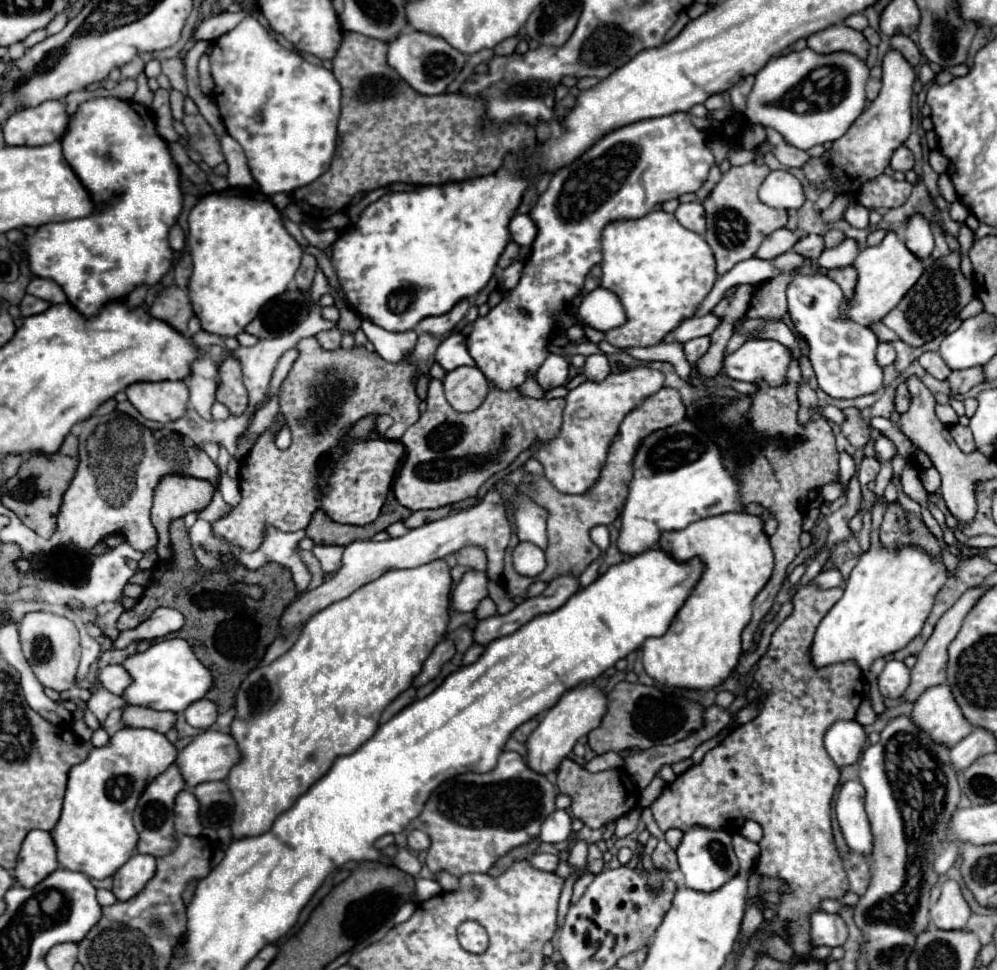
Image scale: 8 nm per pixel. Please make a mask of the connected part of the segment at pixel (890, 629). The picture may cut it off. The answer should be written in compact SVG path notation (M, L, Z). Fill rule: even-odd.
M872 535L872 545L852 569L842 599L826 613L816 629L810 647L812 665L826 667L854 661L862 673L868 673L876 659L904 649L922 631L932 611L934 595L944 583L946 567L940 559L930 559L920 547L886 549L880 539Z

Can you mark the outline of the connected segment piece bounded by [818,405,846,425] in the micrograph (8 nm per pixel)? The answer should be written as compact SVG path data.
M828 405L826 409L818 409L818 413L820 413L820 415L824 415L826 419L830 419L830 421L838 423L838 425L842 425L842 423L846 421L846 415L844 415L844 411L840 411L840 409L832 407L832 405Z

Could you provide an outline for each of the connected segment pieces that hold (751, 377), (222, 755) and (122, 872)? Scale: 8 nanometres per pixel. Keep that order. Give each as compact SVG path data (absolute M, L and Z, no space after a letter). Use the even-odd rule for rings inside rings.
M750 339L740 349L728 353L722 361L722 373L730 379L748 383L766 381L770 385L782 385L790 363L790 351L778 341Z
M202 731L188 743L176 759L186 789L194 789L204 781L226 779L230 767L238 763L240 753L234 739L228 733Z
M136 853L114 875L114 895L118 901L128 901L144 889L156 873L156 857Z

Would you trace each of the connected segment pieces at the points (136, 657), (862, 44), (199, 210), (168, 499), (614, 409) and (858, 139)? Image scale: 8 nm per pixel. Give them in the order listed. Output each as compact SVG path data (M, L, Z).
M166 639L158 641L142 653L128 655L122 661L122 667L128 671L132 683L122 693L122 699L128 705L150 707L156 711L184 711L190 703L202 699L212 687L210 671L196 659L194 651L184 639Z
M832 25L828 29L822 29L814 35L810 35L806 41L808 41L808 47L818 53L848 51L860 59L866 59L868 49L870 49L866 37L860 31L850 29L846 25Z
M232 187L220 193L204 195L188 215L188 249L194 263L188 281L188 295L194 315L200 319L204 331L220 337L236 337L242 333L266 301L286 291L300 267L302 257L302 249L286 231L280 211L262 191L252 187Z
M168 475L160 481L160 485L156 487L154 493L154 507L152 507L152 525L156 527L160 541L157 544L157 554L162 561L168 561L172 557L172 549L170 549L170 521L176 517L184 517L186 513L192 511L202 511L210 505L212 495L214 495L214 485L210 481L202 481L202 479L194 479L194 477L178 477L178 475Z
M636 365L622 373L610 373L602 383L584 381L572 389L566 397L564 417L560 431L554 439L542 441L536 439L530 445L532 457L538 459L544 467L544 477L566 495L586 493L598 479L600 469L606 461L608 447L618 433L624 417L640 407L650 395L662 389L664 373L652 369L650 365Z
M890 49L882 63L882 89L880 95L870 103L870 107L852 123L852 127L832 143L828 151L824 151L822 157L812 157L802 165L804 177L818 187L818 191L826 191L828 187L838 187L838 193L848 195L846 189L842 189L840 171L844 177L858 181L864 185L866 181L872 181L884 173L884 169L890 165L890 155L908 139L912 117L910 117L910 103L912 103L912 85L914 85L914 69L908 65L908 61L902 57L902 53Z

